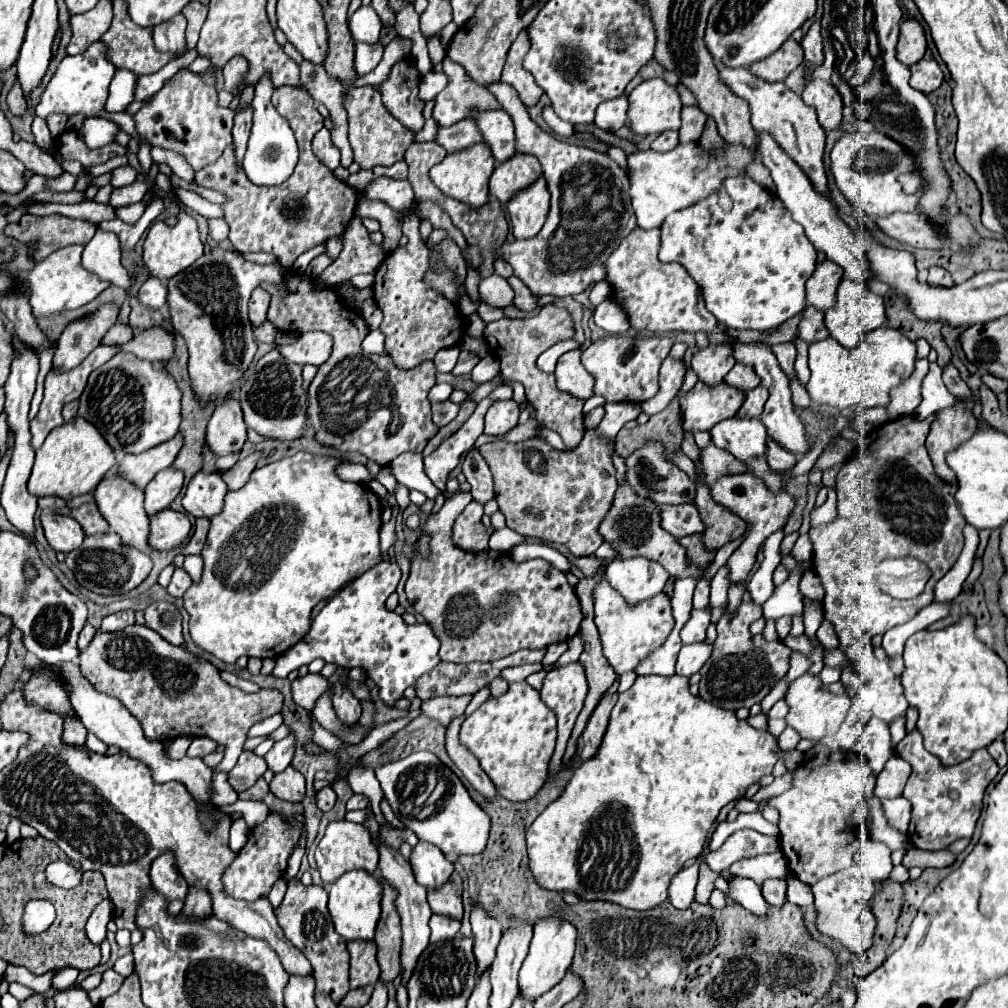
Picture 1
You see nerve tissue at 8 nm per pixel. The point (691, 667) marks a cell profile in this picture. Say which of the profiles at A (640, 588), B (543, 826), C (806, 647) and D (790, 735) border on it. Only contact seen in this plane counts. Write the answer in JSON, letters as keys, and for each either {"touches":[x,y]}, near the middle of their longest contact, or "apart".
{"A":"apart","B":{"touches":[682,675]},"C":"apart","D":"apart"}

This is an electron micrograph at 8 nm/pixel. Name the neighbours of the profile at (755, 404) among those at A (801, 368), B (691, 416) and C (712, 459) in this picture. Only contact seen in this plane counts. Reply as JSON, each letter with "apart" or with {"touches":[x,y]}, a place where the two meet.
{"A":"apart","B":{"touches":[741,405]},"C":"apart"}

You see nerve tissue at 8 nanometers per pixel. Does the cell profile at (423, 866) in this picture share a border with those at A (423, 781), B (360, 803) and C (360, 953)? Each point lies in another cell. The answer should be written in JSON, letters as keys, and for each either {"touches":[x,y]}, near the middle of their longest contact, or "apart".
{"A":{"touches":[433,845]},"B":"apart","C":"apart"}

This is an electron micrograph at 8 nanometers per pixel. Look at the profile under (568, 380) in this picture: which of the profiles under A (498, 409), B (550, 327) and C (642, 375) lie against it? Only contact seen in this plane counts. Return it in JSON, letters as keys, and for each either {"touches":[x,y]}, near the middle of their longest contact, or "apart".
{"A":"apart","B":{"touches":[565,391]},"C":{"touches":[588,371]}}

